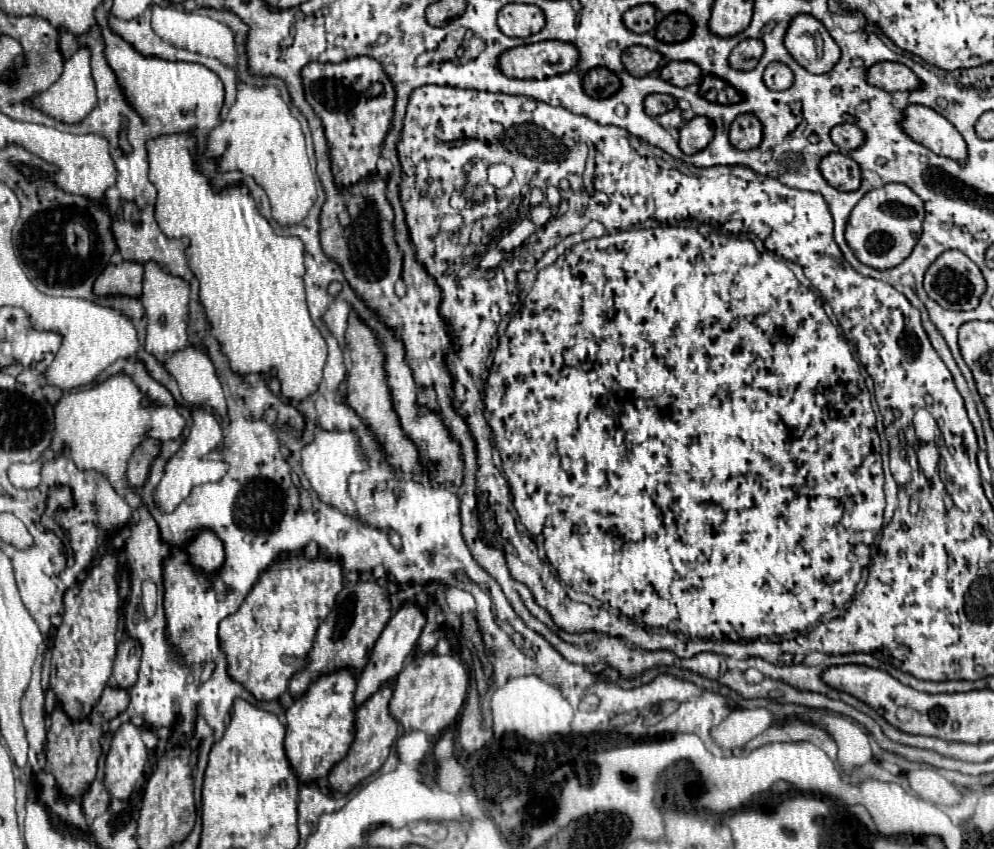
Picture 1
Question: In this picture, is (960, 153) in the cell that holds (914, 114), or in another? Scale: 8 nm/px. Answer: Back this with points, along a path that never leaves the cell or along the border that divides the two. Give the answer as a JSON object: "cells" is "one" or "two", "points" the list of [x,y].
{"cells":"one","points":[[936,123]]}

